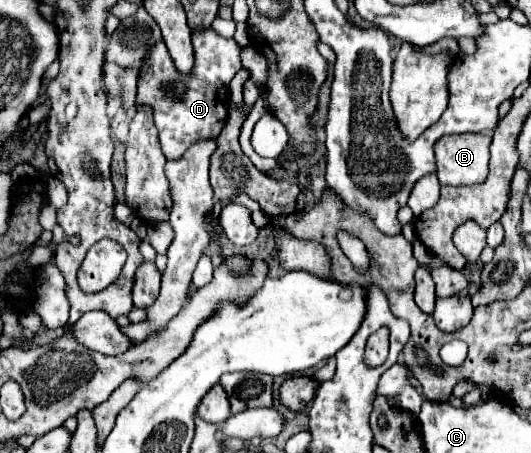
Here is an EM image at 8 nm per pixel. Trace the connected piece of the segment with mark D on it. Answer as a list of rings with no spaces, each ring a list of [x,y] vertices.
[[[205,28],[201,32],[193,30],[191,38],[195,50],[195,64],[191,74],[181,74],[173,66],[173,58],[169,56],[163,40],[159,40],[157,46],[149,50],[149,54],[141,60],[139,66],[135,106],[149,106],[153,110],[153,122],[157,126],[161,150],[167,160],[181,158],[181,154],[185,154],[185,150],[193,142],[199,142],[201,138],[213,138],[221,132],[231,104],[229,82],[243,68],[243,48],[235,40],[221,38],[211,28]]]

